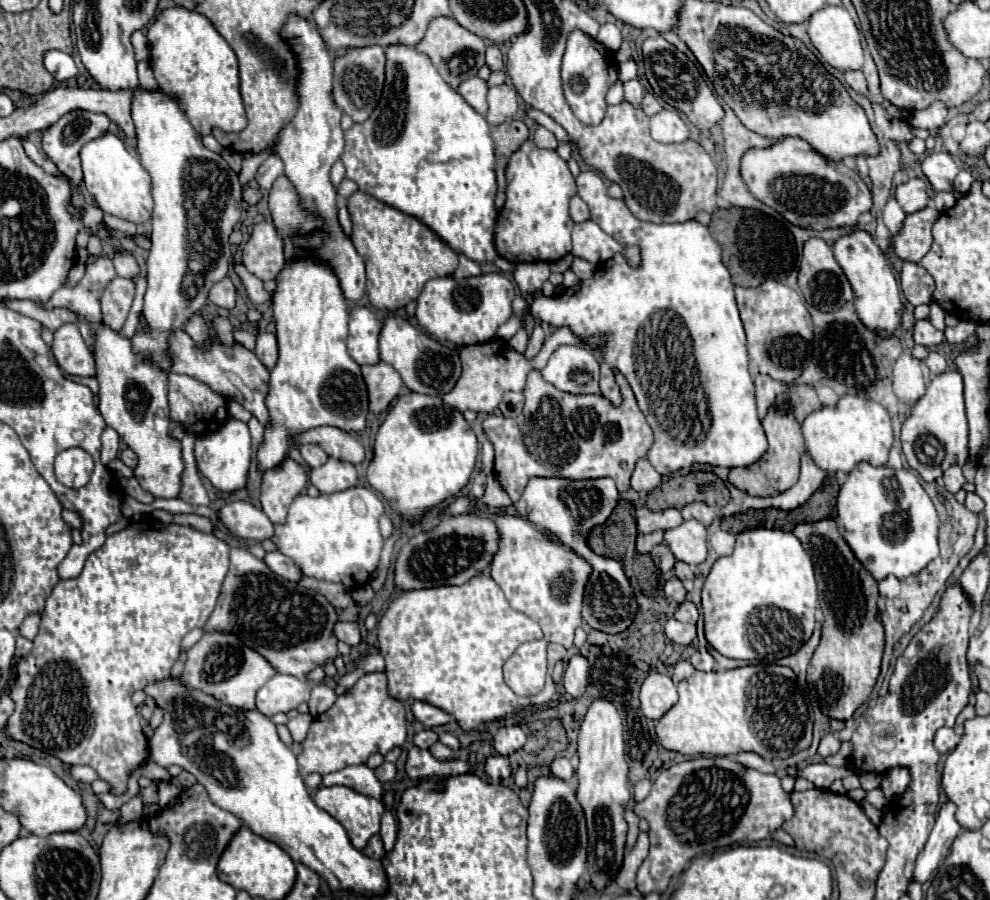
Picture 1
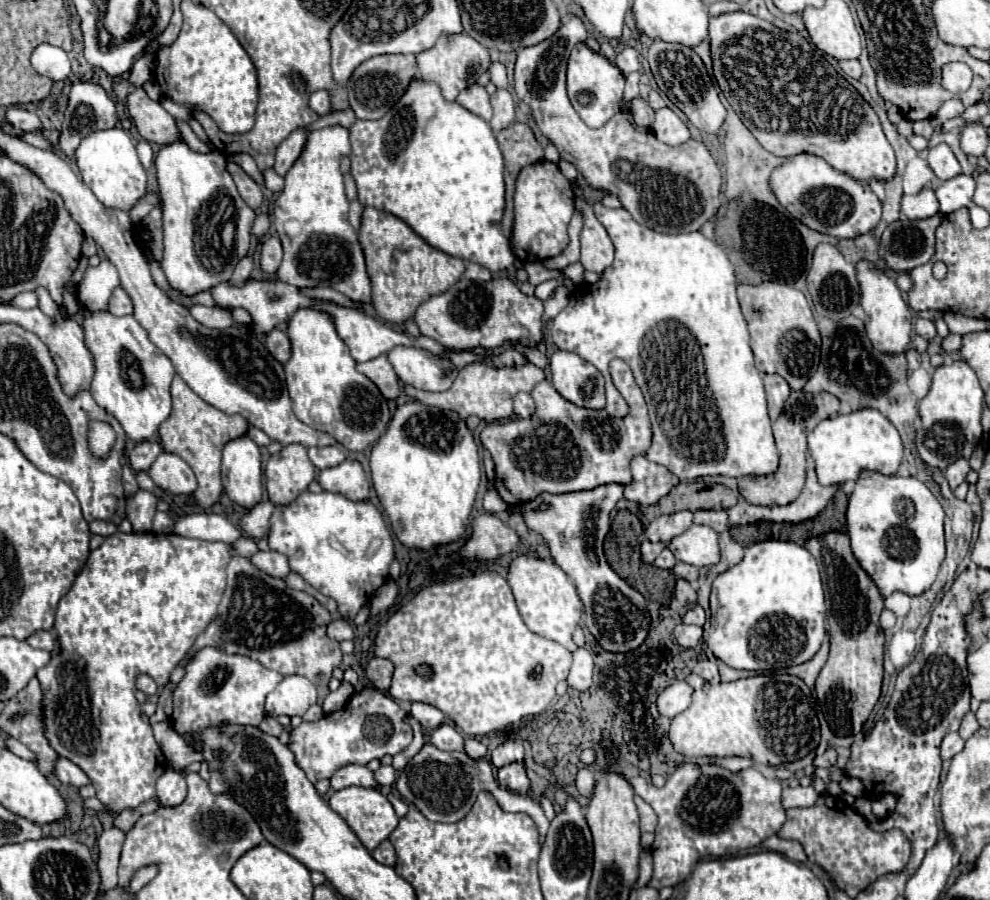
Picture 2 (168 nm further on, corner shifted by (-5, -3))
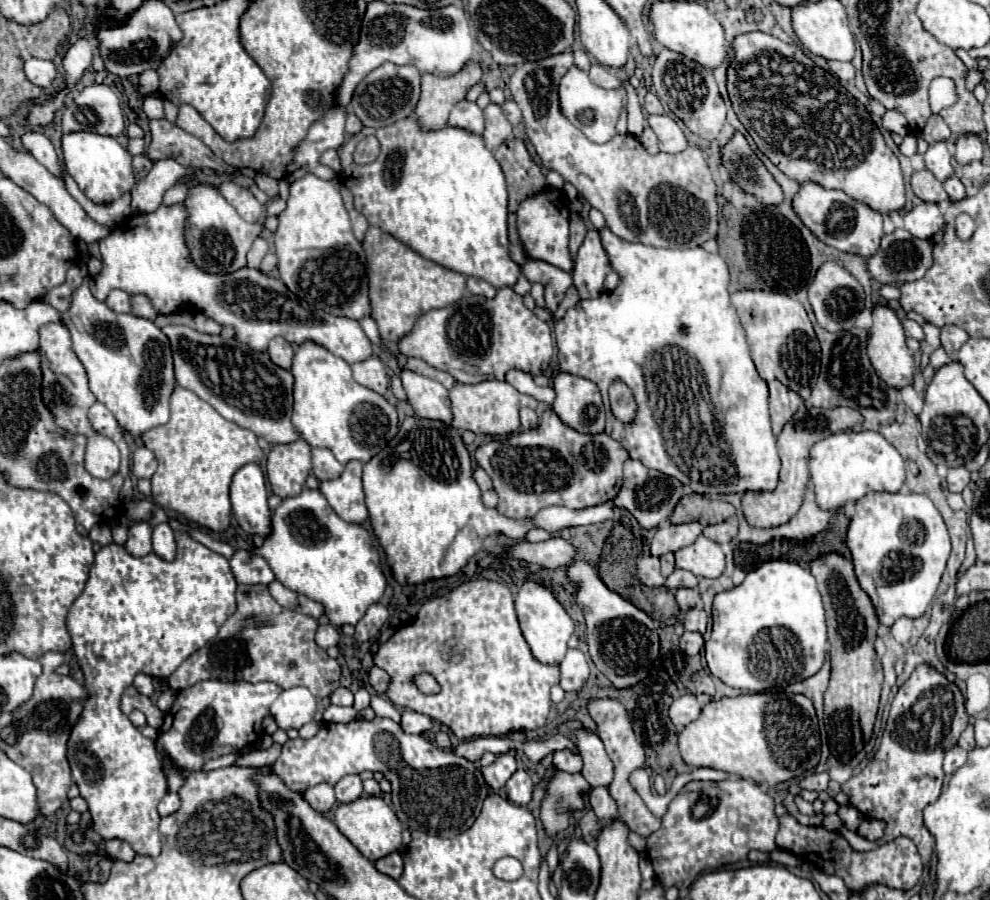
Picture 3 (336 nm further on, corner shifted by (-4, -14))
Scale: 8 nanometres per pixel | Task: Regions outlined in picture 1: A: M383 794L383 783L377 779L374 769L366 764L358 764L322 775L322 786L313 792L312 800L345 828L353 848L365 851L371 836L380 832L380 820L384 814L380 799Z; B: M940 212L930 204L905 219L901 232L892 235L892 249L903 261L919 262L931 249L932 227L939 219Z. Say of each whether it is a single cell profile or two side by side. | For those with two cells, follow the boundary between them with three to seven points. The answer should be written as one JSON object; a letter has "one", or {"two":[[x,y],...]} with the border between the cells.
{"A":{"two":[[322,786],[346,785],[359,793],[379,800]]},"B":"one"}

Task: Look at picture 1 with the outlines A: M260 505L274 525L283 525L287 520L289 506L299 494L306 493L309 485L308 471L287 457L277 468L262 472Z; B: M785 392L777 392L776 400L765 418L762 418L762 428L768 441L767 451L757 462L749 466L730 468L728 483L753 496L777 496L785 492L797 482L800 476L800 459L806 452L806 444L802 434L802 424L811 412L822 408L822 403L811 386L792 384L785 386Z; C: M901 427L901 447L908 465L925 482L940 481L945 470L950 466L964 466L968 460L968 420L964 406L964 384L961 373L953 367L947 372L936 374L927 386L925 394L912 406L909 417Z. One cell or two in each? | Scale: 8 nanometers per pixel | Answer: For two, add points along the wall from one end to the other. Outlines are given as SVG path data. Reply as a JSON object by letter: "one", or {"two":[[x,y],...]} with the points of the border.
{"A":"one","B":"one","C":"one"}

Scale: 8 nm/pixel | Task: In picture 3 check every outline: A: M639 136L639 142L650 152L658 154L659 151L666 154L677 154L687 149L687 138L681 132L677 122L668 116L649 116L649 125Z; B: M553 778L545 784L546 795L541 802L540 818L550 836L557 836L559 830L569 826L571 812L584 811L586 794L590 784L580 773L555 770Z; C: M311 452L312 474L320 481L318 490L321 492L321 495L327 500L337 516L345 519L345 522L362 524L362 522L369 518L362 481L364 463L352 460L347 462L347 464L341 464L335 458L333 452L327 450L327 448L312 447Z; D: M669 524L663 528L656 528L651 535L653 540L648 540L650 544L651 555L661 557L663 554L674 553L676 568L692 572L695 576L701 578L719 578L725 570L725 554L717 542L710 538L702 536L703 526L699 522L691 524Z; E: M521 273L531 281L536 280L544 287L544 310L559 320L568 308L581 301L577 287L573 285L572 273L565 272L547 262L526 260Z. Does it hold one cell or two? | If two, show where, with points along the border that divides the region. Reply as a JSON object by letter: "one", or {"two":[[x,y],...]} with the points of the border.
{"A":{"two":[[648,125],[656,135],[657,146],[660,150]]},"B":"one","C":{"two":[[344,464],[337,477],[320,482]]},"D":{"two":[[701,535],[689,545],[684,545],[674,553]]},"E":{"two":[[572,285],[564,293],[554,316]]}}

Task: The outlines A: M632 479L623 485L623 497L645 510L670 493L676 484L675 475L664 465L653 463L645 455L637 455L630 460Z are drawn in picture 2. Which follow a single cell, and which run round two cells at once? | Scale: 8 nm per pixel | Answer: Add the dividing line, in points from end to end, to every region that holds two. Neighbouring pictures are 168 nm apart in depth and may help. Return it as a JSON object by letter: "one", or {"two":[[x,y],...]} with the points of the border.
{"A":"one"}

